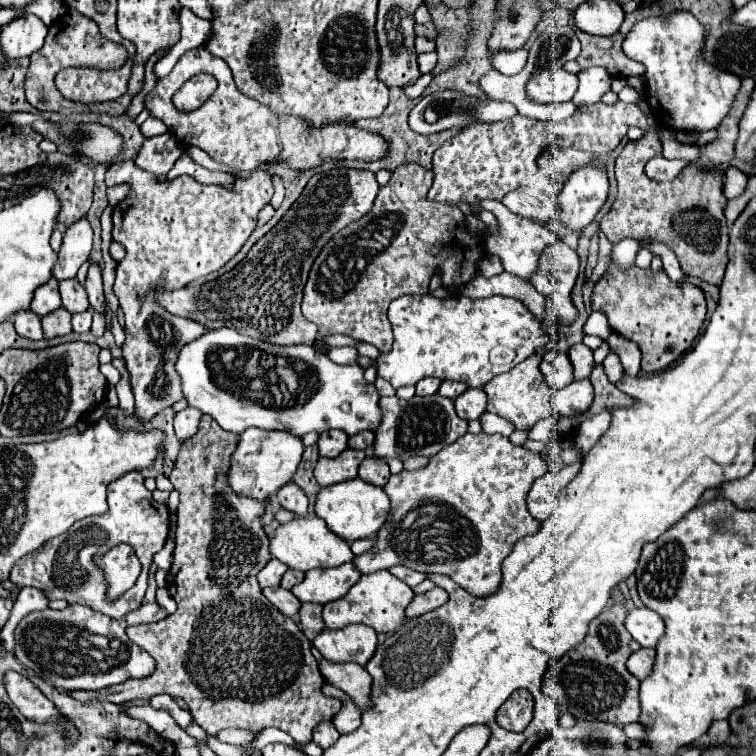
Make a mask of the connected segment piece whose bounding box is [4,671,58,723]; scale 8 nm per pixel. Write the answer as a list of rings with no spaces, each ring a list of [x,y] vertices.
[[[16,671],[4,673],[4,689],[20,713],[32,721],[46,723],[58,719],[58,709],[44,697],[44,693]]]

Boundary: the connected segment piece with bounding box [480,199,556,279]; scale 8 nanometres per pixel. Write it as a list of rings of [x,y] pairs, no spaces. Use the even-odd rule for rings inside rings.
[[[486,199],[484,203],[480,203],[482,209],[494,213],[496,221],[498,221],[498,233],[488,235],[486,237],[486,245],[488,245],[488,255],[498,255],[500,261],[504,261],[504,269],[512,275],[518,275],[522,279],[530,279],[530,275],[538,269],[538,259],[540,259],[540,251],[544,251],[544,247],[548,247],[550,243],[554,243],[554,235],[552,231],[544,225],[544,223],[536,223],[530,219],[520,219],[518,215],[512,215],[500,201],[492,201]]]

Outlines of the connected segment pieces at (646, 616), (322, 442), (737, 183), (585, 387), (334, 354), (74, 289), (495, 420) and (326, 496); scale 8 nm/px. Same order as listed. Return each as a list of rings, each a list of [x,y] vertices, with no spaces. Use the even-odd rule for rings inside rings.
[[[648,607],[632,609],[624,621],[624,627],[642,647],[656,647],[656,643],[664,635],[662,617]]]
[[[324,431],[316,441],[320,457],[330,457],[330,459],[338,457],[346,449],[346,443],[348,435],[344,435],[344,431]]]
[[[728,167],[724,171],[724,197],[726,199],[734,199],[734,197],[740,197],[746,189],[746,183],[748,183],[748,175],[742,173],[740,169],[736,167]]]
[[[590,379],[584,381],[572,381],[568,387],[554,391],[554,413],[558,417],[576,417],[584,411],[588,411],[588,407],[594,401],[594,389]]]
[[[336,347],[327,352],[327,356],[332,359],[334,363],[345,365],[356,361],[356,351],[352,347]]]
[[[66,279],[60,283],[60,295],[62,295],[62,307],[70,313],[82,313],[88,309],[88,297],[84,295],[84,287],[78,283],[78,279]]]
[[[484,413],[480,417],[480,425],[482,425],[482,433],[486,433],[486,435],[504,435],[504,437],[508,437],[514,431],[512,425],[506,419],[500,419],[498,415],[492,415],[492,413]]]
[[[356,477],[356,479],[350,479],[348,483],[330,485],[330,487],[320,489],[320,493],[316,497],[314,513],[316,513],[316,517],[324,519],[324,523],[328,525],[328,529],[332,533],[336,533],[344,541],[352,543],[356,539],[372,539],[372,537],[376,537],[378,529],[388,519],[390,501],[388,501],[388,495],[384,493],[384,489],[380,489],[380,487],[376,489],[370,483],[364,483],[362,479]]]

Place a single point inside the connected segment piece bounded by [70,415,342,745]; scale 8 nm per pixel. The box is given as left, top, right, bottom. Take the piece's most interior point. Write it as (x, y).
(233, 657)

